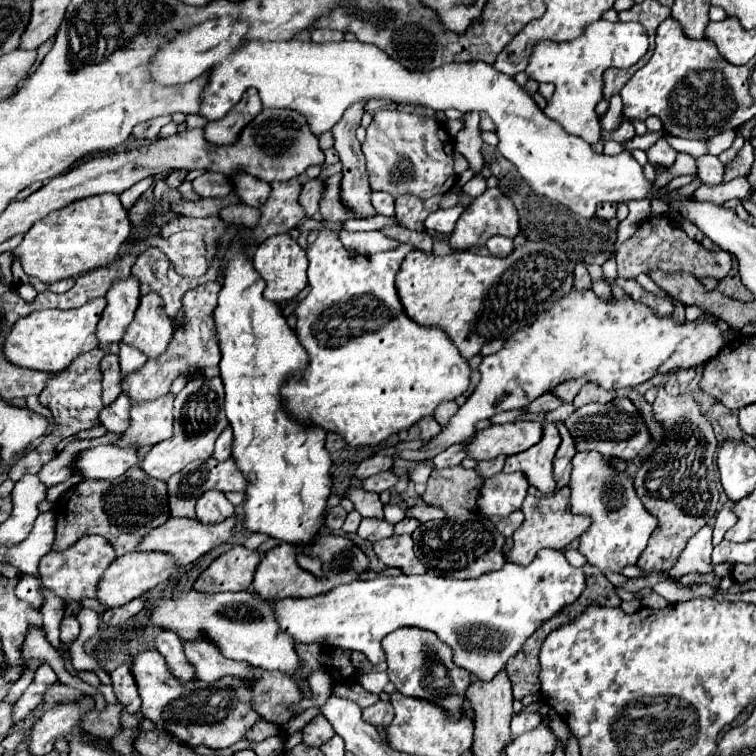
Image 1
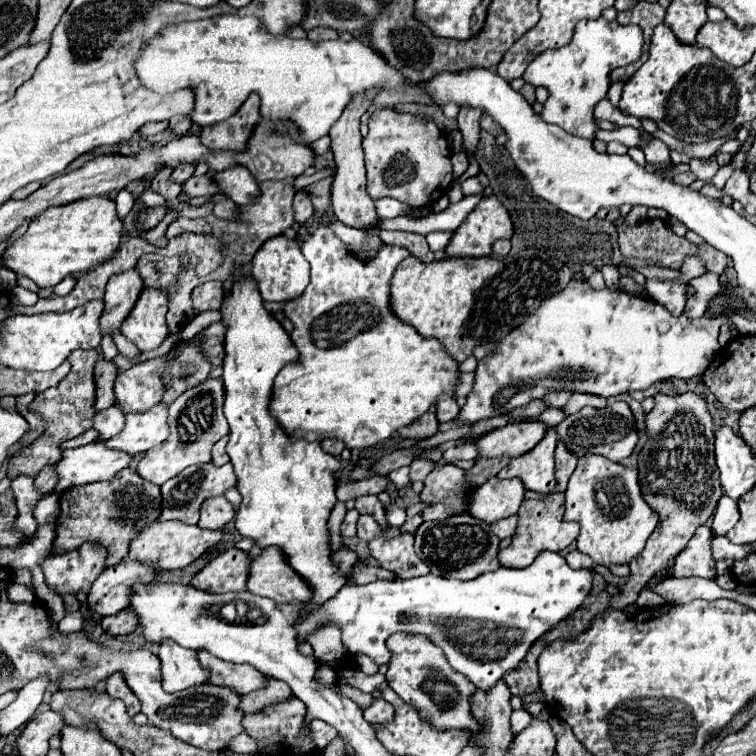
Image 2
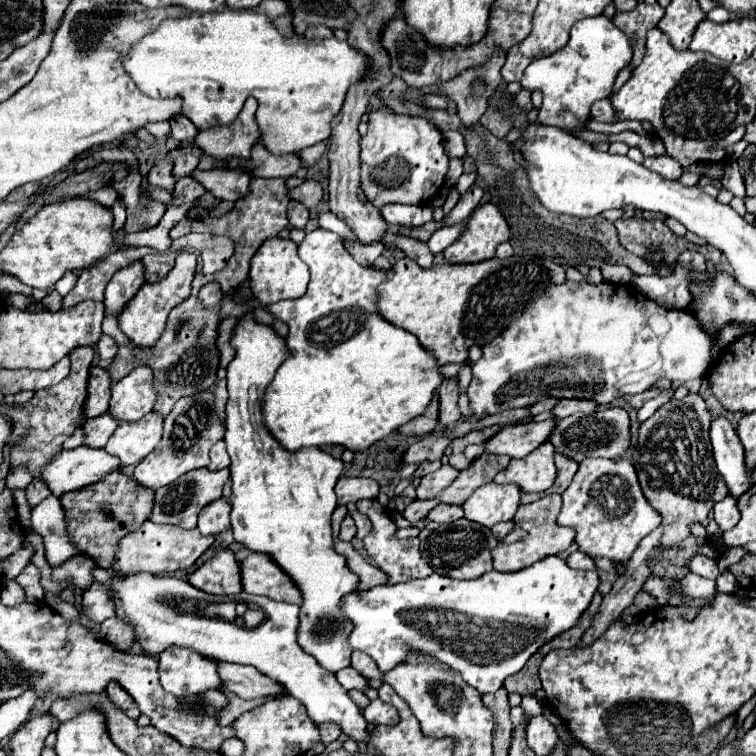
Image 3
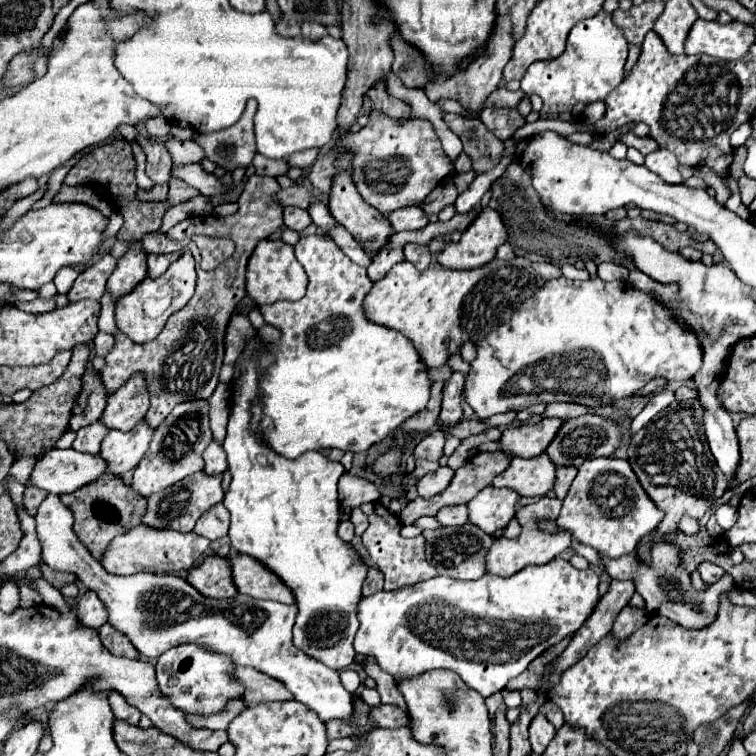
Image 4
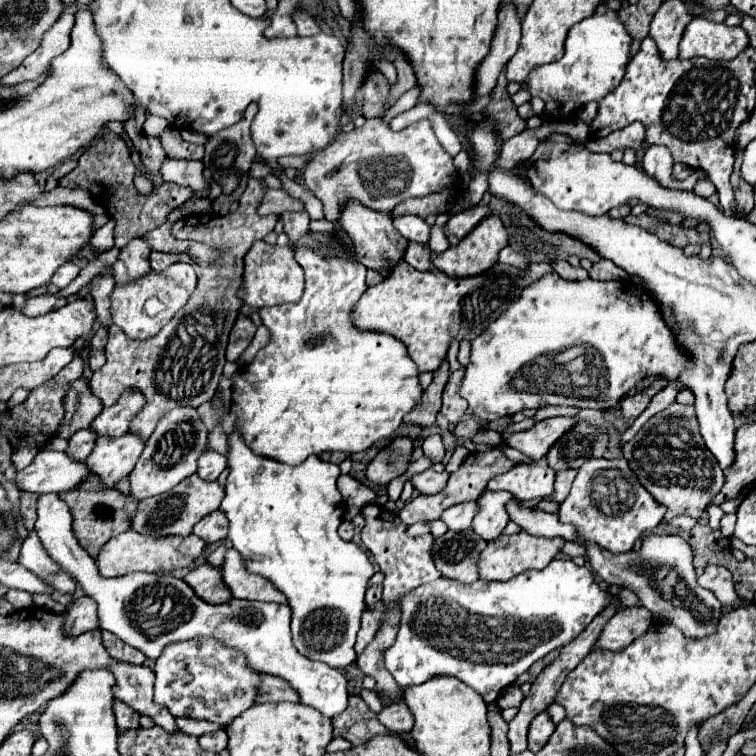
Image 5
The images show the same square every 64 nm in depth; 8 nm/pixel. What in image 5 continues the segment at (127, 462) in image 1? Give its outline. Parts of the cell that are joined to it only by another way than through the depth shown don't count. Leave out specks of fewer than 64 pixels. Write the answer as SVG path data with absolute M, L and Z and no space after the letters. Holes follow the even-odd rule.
M40 450L34 462L18 472L16 484L20 490L48 494L48 492L68 492L86 480L92 472L84 460L76 460L66 452L56 450Z

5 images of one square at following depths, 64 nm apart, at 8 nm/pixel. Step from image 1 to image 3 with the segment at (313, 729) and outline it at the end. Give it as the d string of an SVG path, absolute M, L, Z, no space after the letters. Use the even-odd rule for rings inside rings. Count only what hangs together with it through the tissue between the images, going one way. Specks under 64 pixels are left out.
M330 722L318 724L318 728L320 728L320 738L322 738L322 744L324 744L324 746L330 744L330 742L334 742L334 740L342 734L340 728L338 728L336 724L330 724Z

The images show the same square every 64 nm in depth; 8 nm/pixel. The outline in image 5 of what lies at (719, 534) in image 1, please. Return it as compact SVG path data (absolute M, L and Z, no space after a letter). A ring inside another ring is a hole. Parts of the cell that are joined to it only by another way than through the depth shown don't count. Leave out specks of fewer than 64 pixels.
M724 514L722 520L720 520L720 532L722 532L722 536L730 538L732 532L734 532L735 524L736 514Z

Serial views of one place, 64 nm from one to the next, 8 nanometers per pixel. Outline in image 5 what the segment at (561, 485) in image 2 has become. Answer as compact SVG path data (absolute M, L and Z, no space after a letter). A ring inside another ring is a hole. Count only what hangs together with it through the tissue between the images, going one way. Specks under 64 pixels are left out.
M564 470L564 472L556 472L556 482L554 482L554 494L552 494L552 500L562 502L562 500L568 496L574 476L576 476L576 470Z

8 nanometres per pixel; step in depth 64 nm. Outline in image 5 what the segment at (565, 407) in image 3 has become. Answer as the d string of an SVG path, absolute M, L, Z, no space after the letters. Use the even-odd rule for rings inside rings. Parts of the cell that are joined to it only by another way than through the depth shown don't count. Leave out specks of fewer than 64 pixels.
M544 406L536 412L536 420L546 420L546 418L554 418L554 416L570 416L576 418L578 416L578 408L568 408L568 406Z

